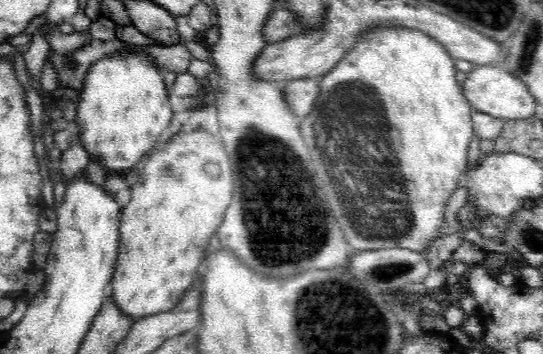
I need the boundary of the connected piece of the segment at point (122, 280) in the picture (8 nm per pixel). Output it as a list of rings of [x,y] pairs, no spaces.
[[[203,128],[195,129],[194,131],[181,131],[173,135],[162,149],[155,151],[151,156],[147,157],[140,169],[138,170],[137,182],[131,188],[131,200],[127,204],[121,206],[120,210],[120,227],[119,227],[119,254],[116,260],[116,266],[113,278],[110,282],[109,293],[110,298],[117,304],[121,313],[131,315],[131,319],[137,321],[147,315],[156,315],[163,311],[171,311],[181,300],[184,292],[193,285],[195,274],[202,267],[202,260],[205,252],[214,243],[215,232],[218,226],[222,223],[225,209],[230,205],[234,178],[230,158],[226,153],[226,148],[221,139],[215,135],[205,131]]]

